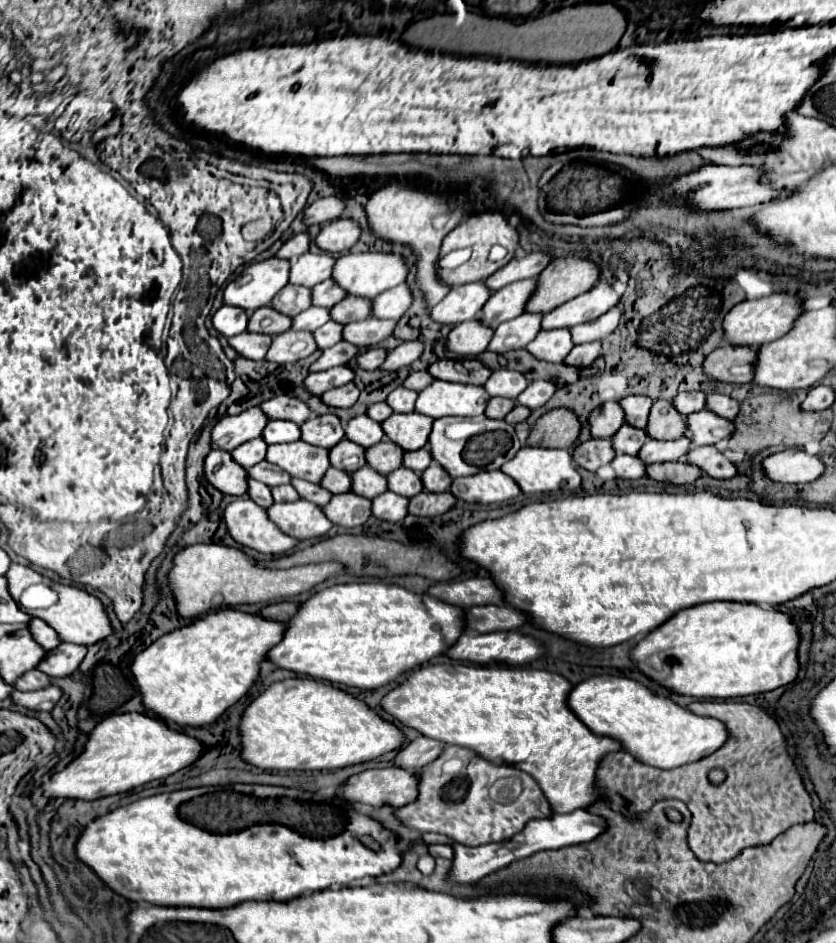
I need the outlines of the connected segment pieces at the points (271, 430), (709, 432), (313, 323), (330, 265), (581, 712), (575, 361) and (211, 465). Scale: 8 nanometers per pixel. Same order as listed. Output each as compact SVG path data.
M272 419L268 421L262 437L268 445L272 443L288 443L288 441L298 441L300 439L300 427L292 421L278 421L278 419Z
M702 409L688 415L688 431L692 431L692 445L722 445L732 439L732 421L720 419L714 411Z
M308 307L306 311L302 311L300 315L296 315L292 319L292 327L294 329L306 329L306 331L316 331L320 325L324 325L326 321L330 321L330 311L326 307Z
M306 251L304 255L300 255L290 269L290 283L294 285L304 285L304 287L314 287L316 283L322 283L324 279L328 279L334 271L334 255L330 253L310 253Z
M596 675L576 685L568 697L570 709L598 735L610 735L638 761L658 769L674 769L712 755L728 741L728 727L712 717L700 717L624 675Z
M592 341L592 343L584 343L584 345L574 345L574 349L568 353L568 357L564 359L564 363L574 365L574 367L588 367L602 349L602 341Z
M210 451L204 461L204 475L224 495L244 495L248 491L248 471L226 451Z

